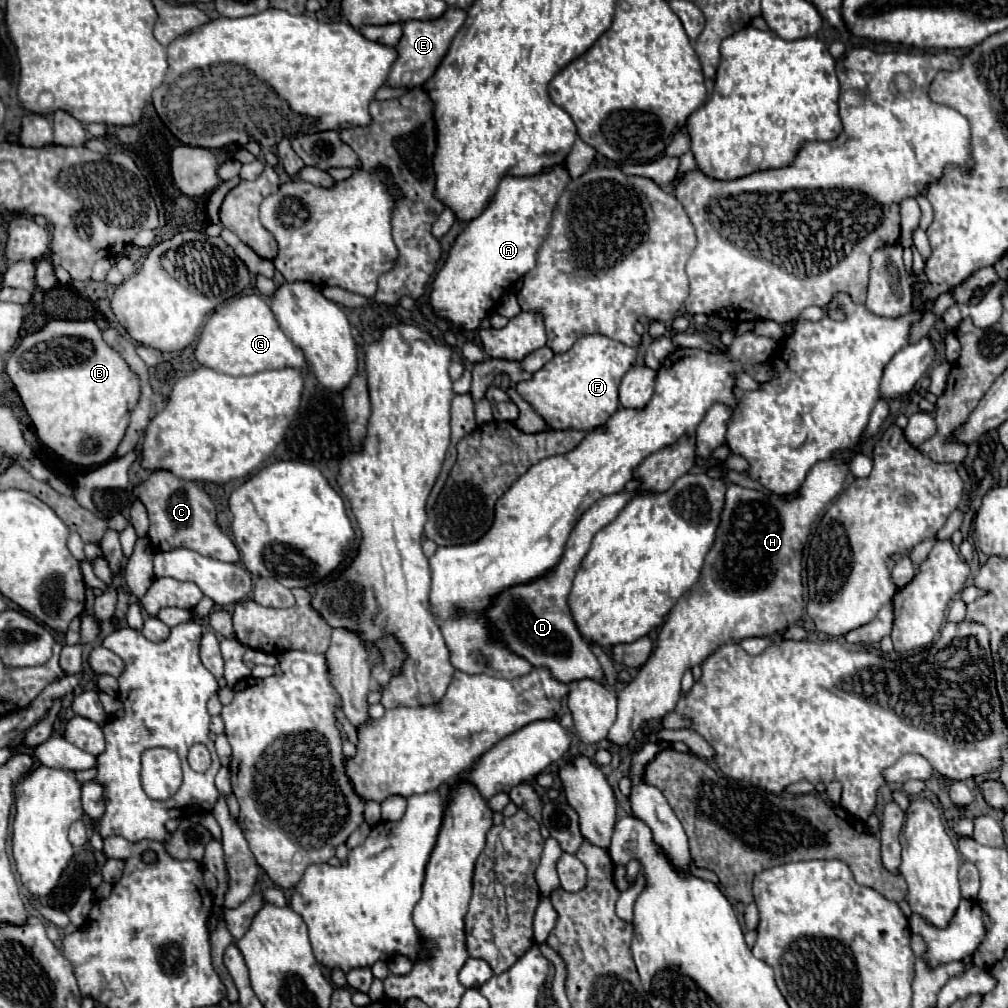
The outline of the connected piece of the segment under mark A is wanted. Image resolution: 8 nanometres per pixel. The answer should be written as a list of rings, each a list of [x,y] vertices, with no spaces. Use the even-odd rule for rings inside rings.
[[[565,165],[533,177],[505,177],[489,207],[455,239],[443,267],[431,285],[429,305],[435,315],[457,329],[475,331],[497,305],[503,291],[535,267],[537,249],[547,235],[553,207],[569,183]]]

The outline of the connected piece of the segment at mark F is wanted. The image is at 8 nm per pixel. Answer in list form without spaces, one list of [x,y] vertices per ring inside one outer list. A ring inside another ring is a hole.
[[[585,335],[575,345],[555,355],[529,381],[517,383],[519,395],[545,419],[551,429],[559,431],[595,431],[619,409],[619,383],[633,367],[637,351],[605,335]]]

